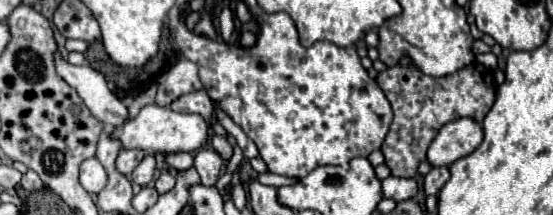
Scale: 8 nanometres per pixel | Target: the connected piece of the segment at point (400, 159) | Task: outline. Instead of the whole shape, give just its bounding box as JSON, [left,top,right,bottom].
[376,55,498,177]

